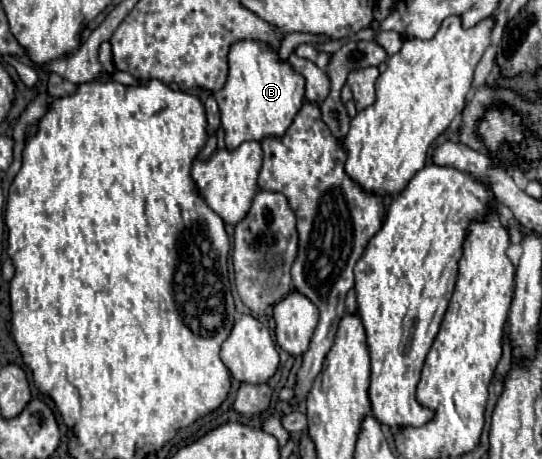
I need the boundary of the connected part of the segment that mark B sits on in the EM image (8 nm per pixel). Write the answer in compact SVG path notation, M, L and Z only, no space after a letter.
M239 41L229 51L229 77L221 91L215 93L229 151L245 141L263 141L265 137L281 137L293 123L297 109L303 105L305 79L295 73L289 63L279 63L275 51L259 41Z

